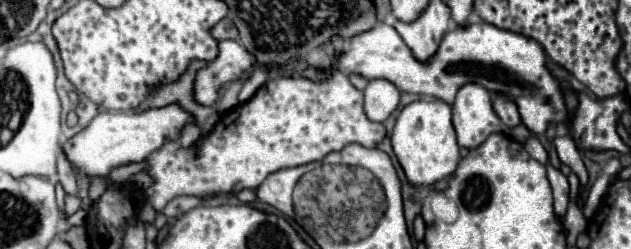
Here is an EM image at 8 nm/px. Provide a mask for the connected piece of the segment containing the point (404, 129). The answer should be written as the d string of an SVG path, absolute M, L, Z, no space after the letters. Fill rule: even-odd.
M417 100L405 106L395 122L391 144L407 182L415 188L431 188L435 182L449 178L461 160L451 124L451 106L441 100Z

